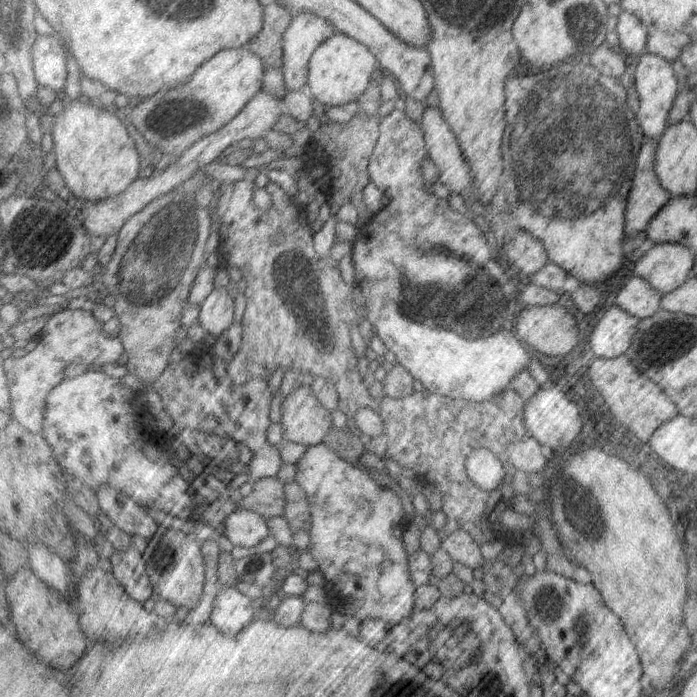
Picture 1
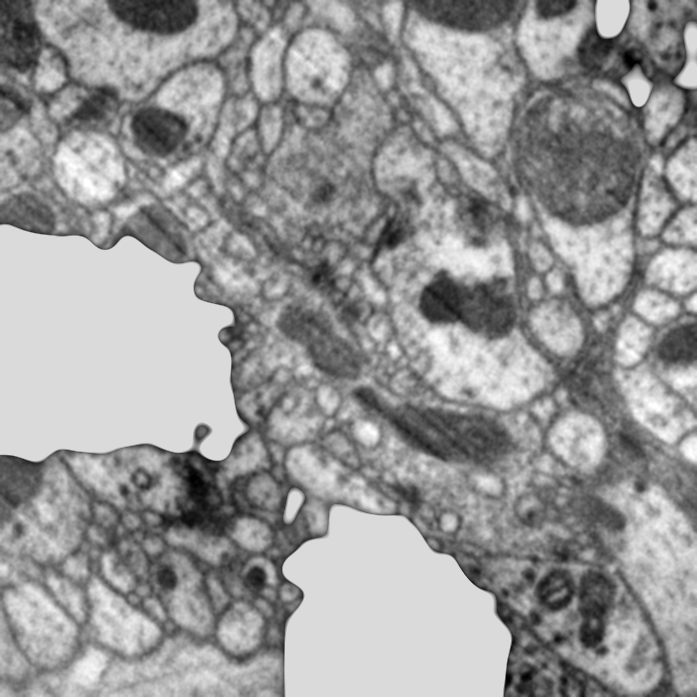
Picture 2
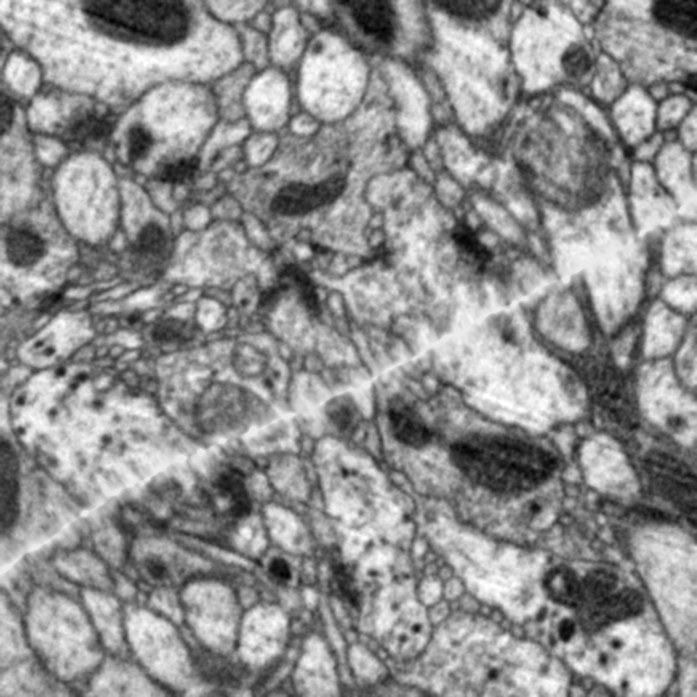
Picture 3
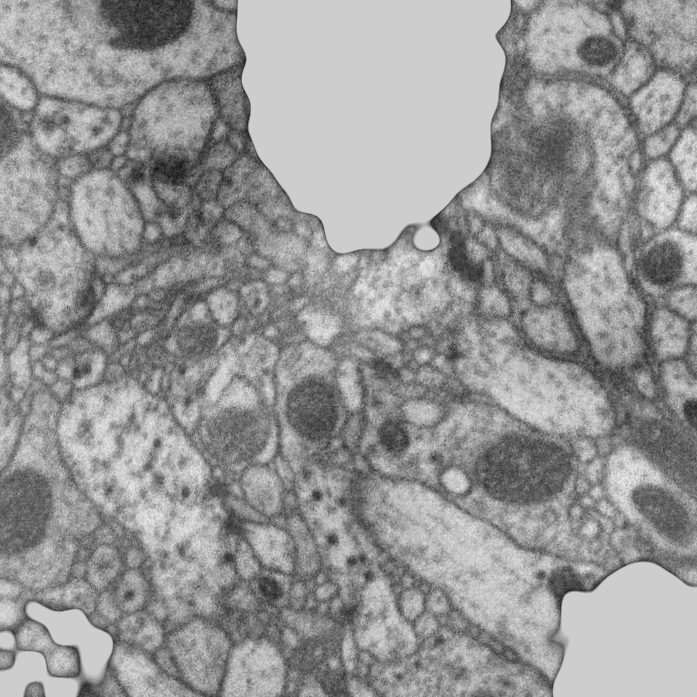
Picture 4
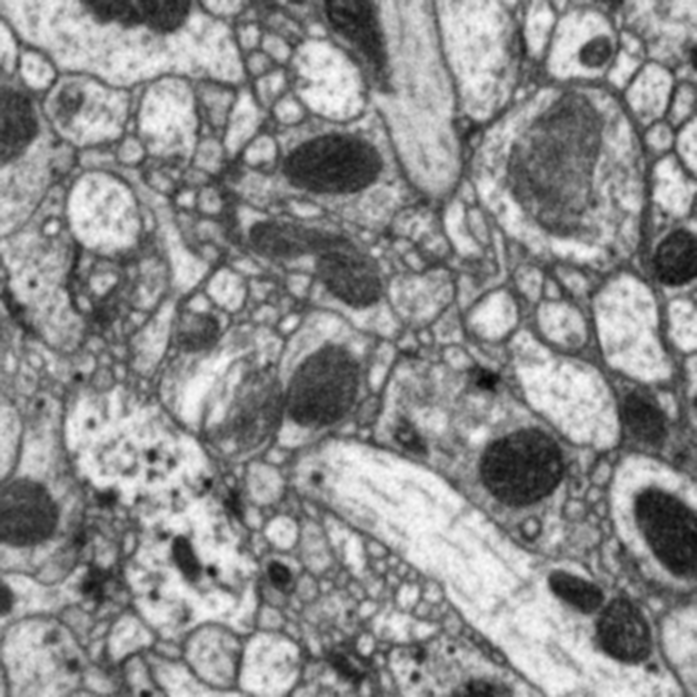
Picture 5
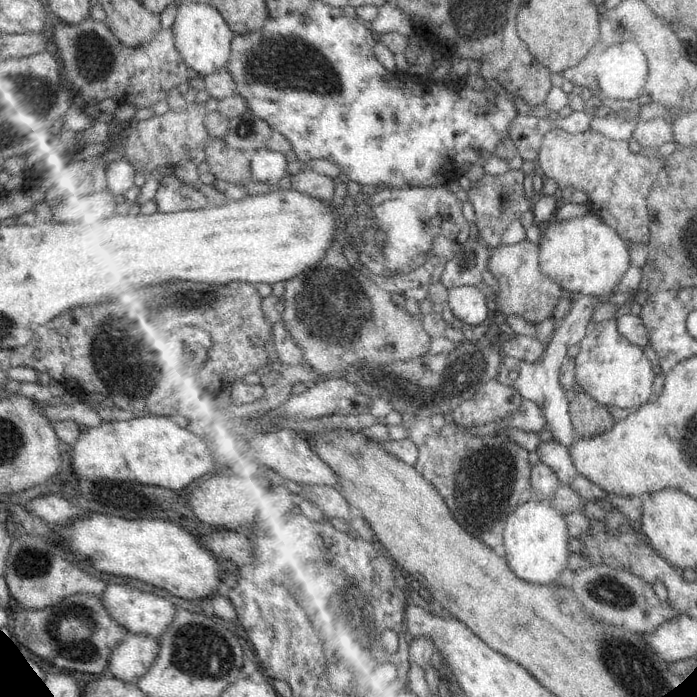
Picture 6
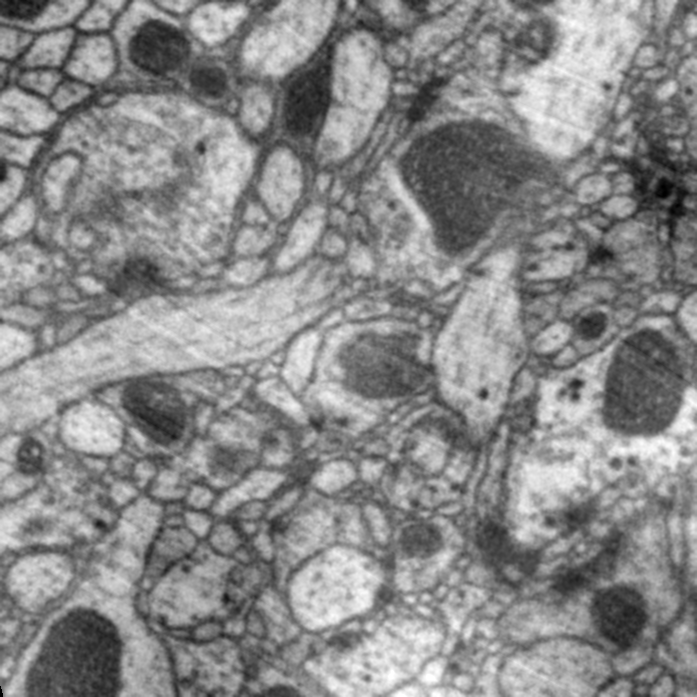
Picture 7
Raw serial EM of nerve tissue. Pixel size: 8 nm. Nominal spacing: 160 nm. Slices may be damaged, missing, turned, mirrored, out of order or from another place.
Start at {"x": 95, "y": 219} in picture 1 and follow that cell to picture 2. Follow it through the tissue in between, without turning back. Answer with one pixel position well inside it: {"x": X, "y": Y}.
{"x": 176, "y": 178}

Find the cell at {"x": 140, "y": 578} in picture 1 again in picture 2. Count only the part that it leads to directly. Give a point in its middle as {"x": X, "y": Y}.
{"x": 113, "y": 568}

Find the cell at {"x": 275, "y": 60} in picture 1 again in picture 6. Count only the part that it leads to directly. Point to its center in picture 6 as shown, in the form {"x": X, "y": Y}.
{"x": 586, "y": 419}

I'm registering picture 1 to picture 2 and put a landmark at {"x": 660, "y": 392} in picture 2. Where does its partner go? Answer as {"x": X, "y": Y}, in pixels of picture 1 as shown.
{"x": 652, "y": 382}

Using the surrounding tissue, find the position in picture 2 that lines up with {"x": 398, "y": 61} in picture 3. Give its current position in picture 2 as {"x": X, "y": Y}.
{"x": 382, "y": 54}

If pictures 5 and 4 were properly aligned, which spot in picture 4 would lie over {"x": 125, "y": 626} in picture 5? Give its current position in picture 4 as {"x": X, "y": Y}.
{"x": 120, "y": 643}

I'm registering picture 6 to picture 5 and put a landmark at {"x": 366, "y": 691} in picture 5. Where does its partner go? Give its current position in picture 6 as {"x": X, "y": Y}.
{"x": 117, "y": 85}

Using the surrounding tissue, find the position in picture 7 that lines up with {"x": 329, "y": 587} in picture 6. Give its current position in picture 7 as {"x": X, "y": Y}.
{"x": 154, "y": 221}

